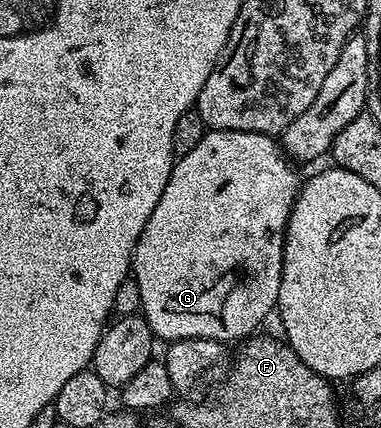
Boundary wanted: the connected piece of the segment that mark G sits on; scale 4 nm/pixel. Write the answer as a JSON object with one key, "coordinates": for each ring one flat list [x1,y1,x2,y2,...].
{"coordinates":[[207,129,206,135,192,148,192,152,181,155,174,163,168,184,160,196,160,204,152,208,144,232,134,249,132,278,138,281,138,298,142,301,140,313,152,328,155,339,163,343,179,342,185,338,211,338,223,344,237,343,255,333,254,330,278,305,280,276,282,275,282,249,286,243,286,221,290,218,290,209,294,206,294,197,300,189,300,177,293,170,291,159,287,158,281,145,271,135,256,132,236,132,235,130]]}

